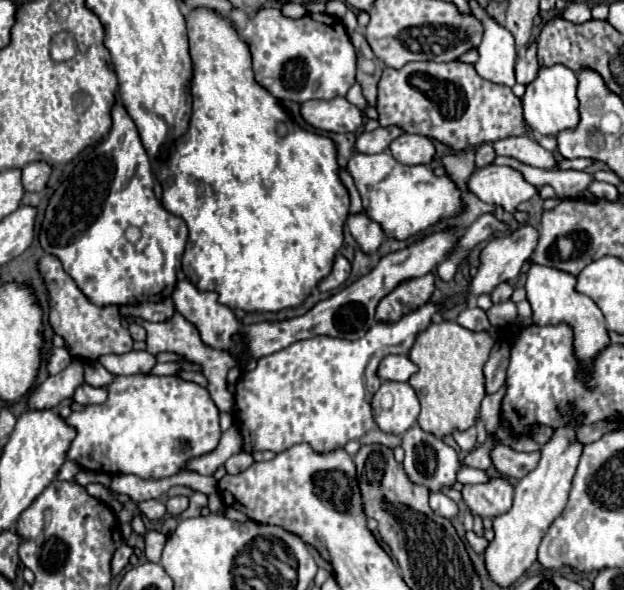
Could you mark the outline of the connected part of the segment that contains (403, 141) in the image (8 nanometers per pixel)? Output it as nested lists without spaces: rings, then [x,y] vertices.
[[[404,132],[392,142],[390,152],[400,164],[406,164],[406,166],[430,164],[430,160],[434,158],[434,144],[426,136]]]

